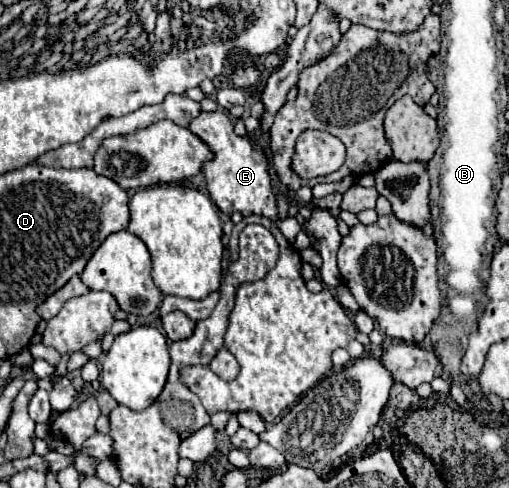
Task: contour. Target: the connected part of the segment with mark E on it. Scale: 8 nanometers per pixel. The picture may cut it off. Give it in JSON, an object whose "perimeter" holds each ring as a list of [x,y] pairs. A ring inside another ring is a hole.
{"perimeter":[[[201,112],[189,124],[189,130],[197,138],[207,142],[207,146],[213,154],[213,158],[203,164],[203,172],[205,172],[205,180],[207,180],[207,190],[209,190],[213,202],[219,206],[219,210],[225,214],[241,212],[243,216],[247,216],[247,214],[267,216],[269,220],[273,220],[279,226],[283,236],[293,244],[301,226],[295,218],[277,220],[277,206],[275,206],[275,196],[271,194],[271,178],[267,172],[267,158],[259,150],[255,140],[251,136],[239,138],[233,132],[231,118],[223,112]]]}

